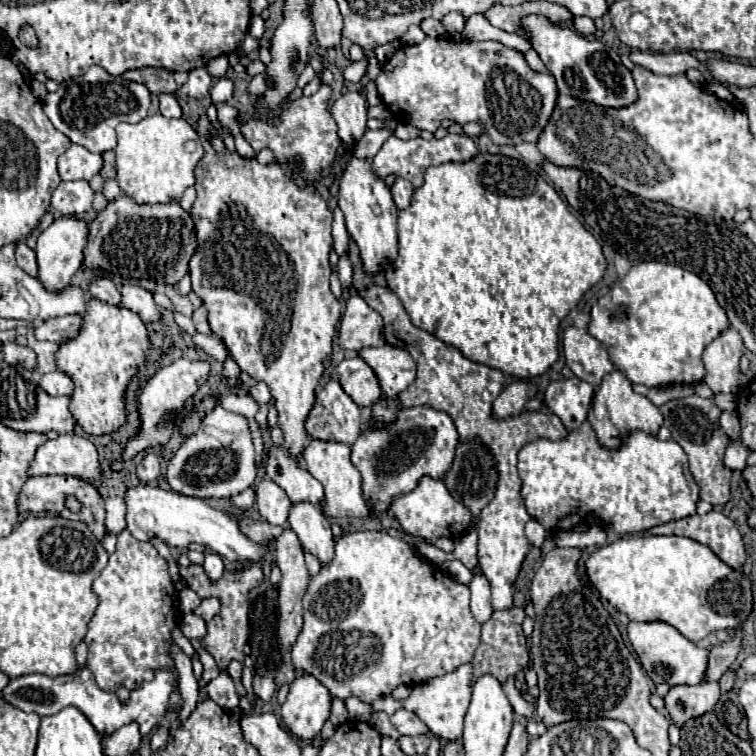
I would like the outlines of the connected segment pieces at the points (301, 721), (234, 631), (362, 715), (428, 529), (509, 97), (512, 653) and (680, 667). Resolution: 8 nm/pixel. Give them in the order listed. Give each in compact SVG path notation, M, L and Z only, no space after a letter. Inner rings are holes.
M302 674L290 684L286 702L280 708L286 730L298 740L314 740L330 716L332 696L314 676Z
M190 564L190 566L178 566L180 568L180 578L182 582L192 588L198 596L202 598L218 598L220 600L220 612L214 616L214 620L208 624L206 636L200 640L200 644L214 656L220 668L226 668L230 660L244 660L244 644L248 640L248 594L252 588L256 588L264 579L263 571L258 564L248 564L238 570L224 570L220 580L210 580L208 574L200 564Z
M350 698L346 700L346 708L350 712L350 720L370 720L370 714L372 714L372 708L370 704L366 702L360 702L358 698Z
M424 476L418 482L418 488L414 492L396 498L394 504L390 506L390 512L394 514L394 518L398 518L398 522L402 524L402 530L406 534L410 534L414 538L422 538L424 542L430 542L430 544L436 544L438 538L456 540L462 534L466 534L466 530L474 524L472 512L448 492L444 482L430 480L428 476Z
M426 36L420 44L398 48L396 54L394 54L388 62L382 64L382 70L380 70L378 78L376 78L376 84L378 84L378 92L380 92L382 102L386 104L386 108L390 110L390 114L392 114L398 122L402 122L402 124L412 124L412 126L416 126L418 130L436 132L436 130L440 128L440 122L442 122L444 118L448 118L448 120L452 120L452 122L458 122L458 124L478 122L478 124L484 126L484 132L492 138L494 144L512 144L512 146L514 146L514 144L520 144L520 142L536 142L536 140L538 140L542 128L546 126L546 122L548 122L548 118L550 118L550 112L554 110L554 100L556 100L556 96L558 96L558 88L556 88L556 84L554 84L554 78L552 78L550 74L534 72L534 70L526 64L522 52L518 52L518 50L506 48L506 46L500 44L500 42L470 42L470 40L456 42L456 40L450 40L450 38L430 38L430 36ZM498 70L500 70L500 72L516 72L516 74L520 76L520 80L522 80L522 86L502 86L502 84L500 84L502 74L498 76L498 74L496 74Z
M508 608L508 610L496 610L492 618L482 624L482 640L472 658L472 684L484 674L490 674L500 684L504 684L510 676L516 676L520 670L528 666L530 662L528 642L522 632L522 620L524 620L522 608Z
M630 622L628 638L640 658L642 668L656 684L666 682L668 686L676 686L676 684L700 684L702 680L706 680L708 650L698 648L694 642L686 640L674 626L664 622L644 622L644 624Z

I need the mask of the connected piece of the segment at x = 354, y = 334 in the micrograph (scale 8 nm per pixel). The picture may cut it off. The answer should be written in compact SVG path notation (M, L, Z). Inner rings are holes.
M356 292L346 300L346 312L340 320L338 346L342 350L358 352L368 346L384 346L382 316L372 310Z

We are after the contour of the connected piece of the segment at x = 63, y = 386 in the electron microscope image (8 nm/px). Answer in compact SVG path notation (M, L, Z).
M56 370L56 372L44 374L40 378L40 388L50 396L70 396L70 392L74 390L74 384L72 384L70 376Z

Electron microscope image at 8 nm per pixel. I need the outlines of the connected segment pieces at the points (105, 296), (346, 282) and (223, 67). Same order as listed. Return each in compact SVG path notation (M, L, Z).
M94 278L90 282L90 288L88 292L102 300L102 302L108 302L108 304L118 304L120 306L120 296L118 296L118 288L116 284L110 280L110 278Z
M340 256L340 262L338 262L338 278L340 278L340 284L344 290L350 290L352 288L352 264L348 260L348 256Z
M218 56L218 58L210 60L210 64L208 64L206 68L208 68L210 76L220 78L220 76L224 76L224 74L226 74L226 70L228 70L228 60L226 60L226 56Z

